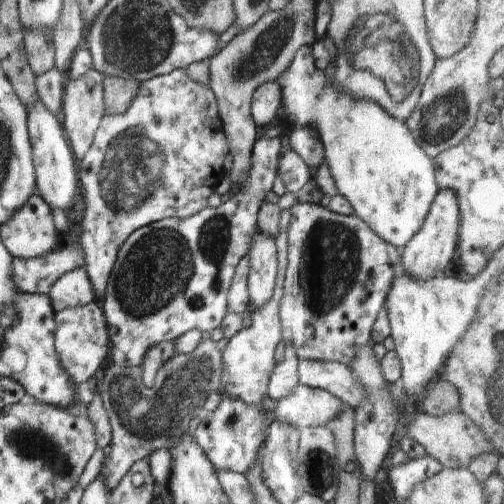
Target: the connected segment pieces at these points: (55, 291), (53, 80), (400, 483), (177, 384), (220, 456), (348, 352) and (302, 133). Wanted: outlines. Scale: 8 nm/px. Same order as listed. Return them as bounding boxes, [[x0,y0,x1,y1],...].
[[48,268,96,312],[34,67,64,125],[389,455,443,503],[98,339,223,491],[193,395,272,474],[279,201,400,365],[289,127,324,170]]

